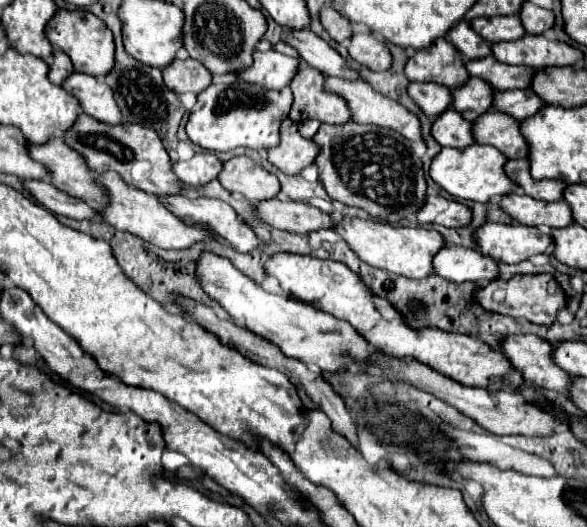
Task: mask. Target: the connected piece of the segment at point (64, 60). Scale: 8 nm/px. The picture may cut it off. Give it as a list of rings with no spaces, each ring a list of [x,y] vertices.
[[[53,51],[53,61],[49,65],[49,81],[55,85],[61,85],[67,73],[73,73],[73,63],[63,51]]]

